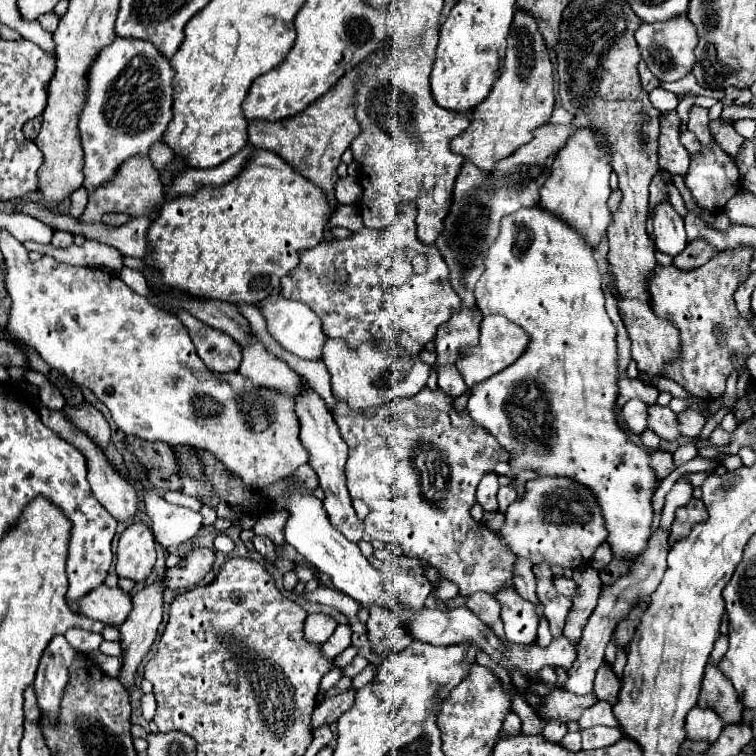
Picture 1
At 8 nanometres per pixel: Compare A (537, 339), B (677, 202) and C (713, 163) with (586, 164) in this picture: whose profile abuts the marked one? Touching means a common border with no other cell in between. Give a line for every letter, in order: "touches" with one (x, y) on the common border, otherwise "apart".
A: touches (565, 224)
B: apart
C: apart

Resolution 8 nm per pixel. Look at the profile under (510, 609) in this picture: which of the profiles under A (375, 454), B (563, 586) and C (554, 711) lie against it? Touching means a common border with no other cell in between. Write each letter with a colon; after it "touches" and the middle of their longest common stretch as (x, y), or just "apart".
A: touches (501, 587)
B: apart
C: apart

